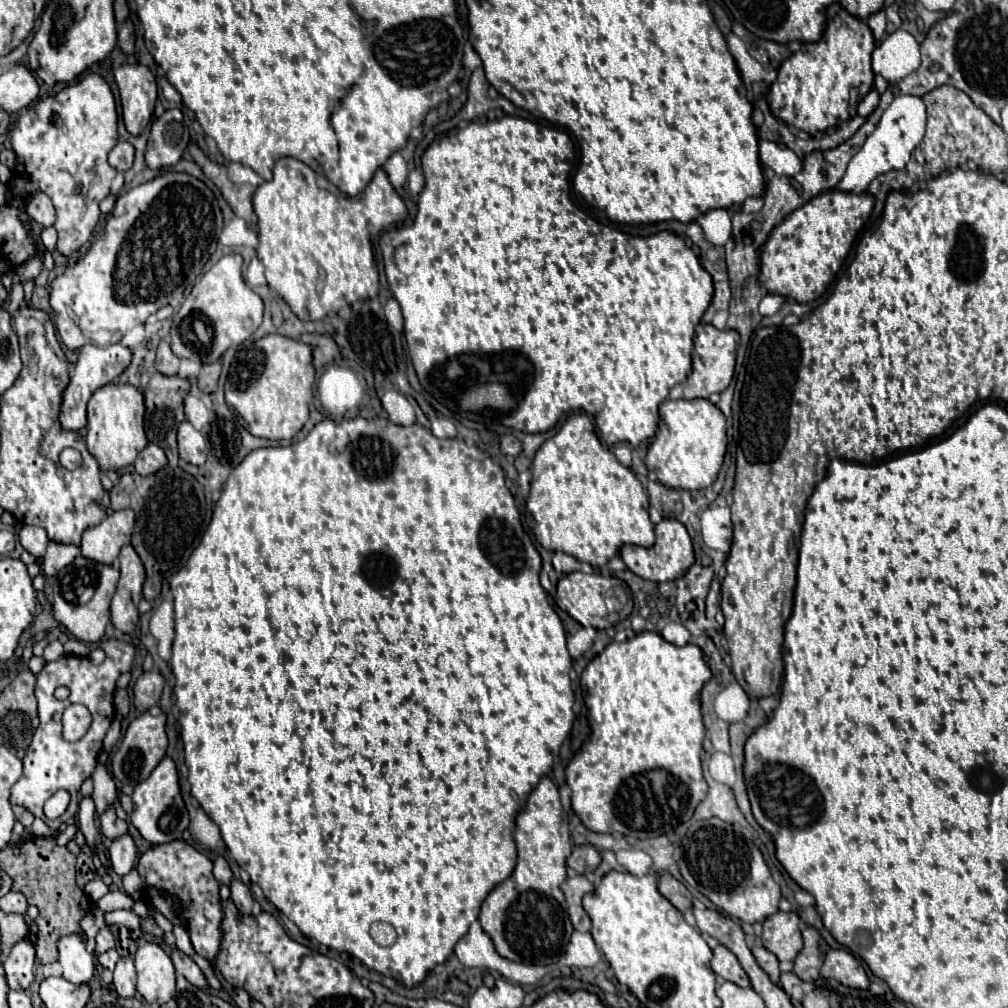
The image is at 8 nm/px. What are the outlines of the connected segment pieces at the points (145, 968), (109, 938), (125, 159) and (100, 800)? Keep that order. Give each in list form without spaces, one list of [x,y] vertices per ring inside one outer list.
[[[150,941],[138,947],[134,957],[136,973],[138,973],[138,993],[148,1003],[166,1003],[176,991],[176,977],[174,977],[174,965],[172,959],[166,955],[166,951]]]
[[[104,927],[96,935],[96,953],[100,955],[100,953],[106,953],[110,949],[114,949],[114,935],[108,927]]]
[[[118,141],[116,147],[108,153],[108,163],[118,171],[128,171],[134,161],[134,147],[128,141]]]
[[[96,765],[94,769],[94,793],[92,793],[92,801],[96,803],[96,811],[104,813],[108,807],[116,807],[116,799],[118,799],[118,789],[114,779],[110,777],[108,769],[104,765]]]

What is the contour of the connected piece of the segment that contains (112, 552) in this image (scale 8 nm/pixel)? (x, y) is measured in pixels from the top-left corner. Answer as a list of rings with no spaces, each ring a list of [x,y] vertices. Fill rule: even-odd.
[[[132,509],[110,513],[104,521],[82,533],[82,543],[80,543],[82,557],[98,561],[102,565],[114,565],[122,545],[130,543],[132,529],[134,529]]]

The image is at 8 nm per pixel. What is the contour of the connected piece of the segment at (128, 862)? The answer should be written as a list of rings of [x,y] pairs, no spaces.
[[[124,835],[124,837],[116,839],[116,841],[112,841],[110,861],[112,861],[114,873],[118,873],[118,875],[130,873],[136,859],[138,859],[138,853],[136,853],[136,845],[134,845],[130,835]]]

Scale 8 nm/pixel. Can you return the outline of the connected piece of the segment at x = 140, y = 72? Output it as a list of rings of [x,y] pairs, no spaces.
[[[122,65],[114,71],[114,77],[120,89],[126,129],[130,135],[142,135],[156,107],[156,79],[144,65]]]

